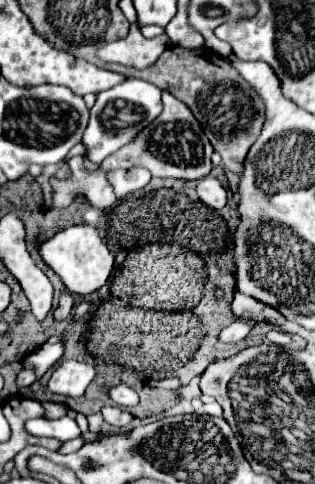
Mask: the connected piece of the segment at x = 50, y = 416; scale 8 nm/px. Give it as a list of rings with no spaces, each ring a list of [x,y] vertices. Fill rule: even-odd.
[[[40,402],[44,406],[44,418],[46,420],[54,420],[54,418],[62,418],[62,414],[68,412],[68,408],[64,404],[54,404],[54,402]]]

